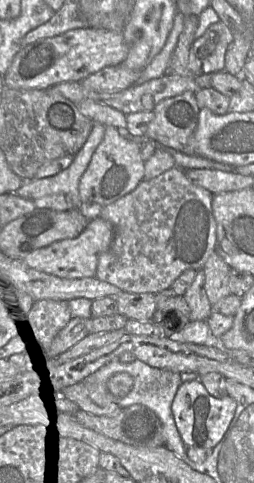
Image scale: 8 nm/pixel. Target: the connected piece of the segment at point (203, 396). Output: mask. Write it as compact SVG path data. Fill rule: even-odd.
M199 379L184 380L172 403L176 427L186 447L202 447L213 450L221 441L235 415L236 401L225 395L221 398L209 394Z

